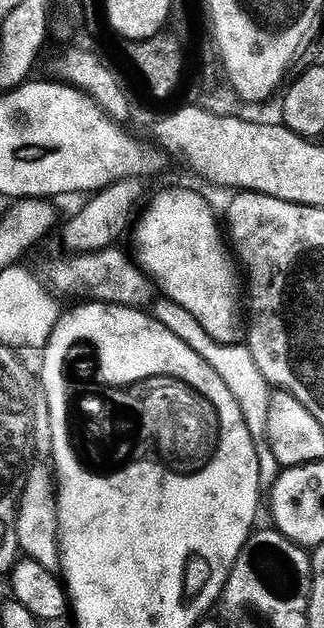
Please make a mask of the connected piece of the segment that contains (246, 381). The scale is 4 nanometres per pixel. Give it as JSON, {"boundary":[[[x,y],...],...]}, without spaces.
{"boundary":[[[156,301],[153,306],[153,316],[161,325],[169,328],[169,332],[173,332],[173,336],[177,336],[177,340],[185,340],[185,344],[189,344],[189,348],[193,348],[193,352],[197,352],[197,356],[201,356],[201,360],[205,360],[209,364],[209,368],[213,368],[213,372],[217,372],[217,376],[221,376],[221,380],[225,380],[225,388],[229,388],[229,392],[233,392],[233,400],[237,400],[245,424],[249,428],[249,436],[253,436],[253,444],[257,448],[259,485],[263,488],[271,488],[278,480],[281,471],[279,461],[273,456],[273,448],[267,443],[269,400],[273,388],[267,383],[265,376],[261,376],[261,368],[257,368],[256,362],[253,361],[253,352],[243,344],[213,340],[213,336],[209,336],[209,332],[205,332],[205,328],[201,328],[197,316],[193,316],[193,312],[185,312],[185,308],[181,308],[181,304],[176,302]]]}

